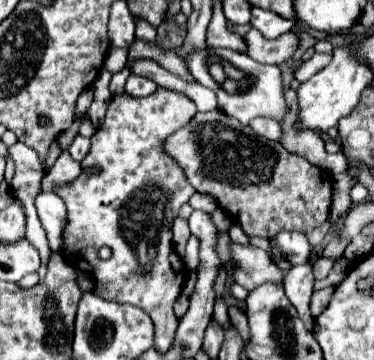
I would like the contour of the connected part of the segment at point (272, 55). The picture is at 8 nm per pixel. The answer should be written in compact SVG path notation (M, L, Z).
M250 29L244 35L244 41L246 41L246 53L252 59L260 63L272 63L272 65L280 65L286 59L290 59L298 47L298 37L292 31L270 41L264 39L258 29Z

